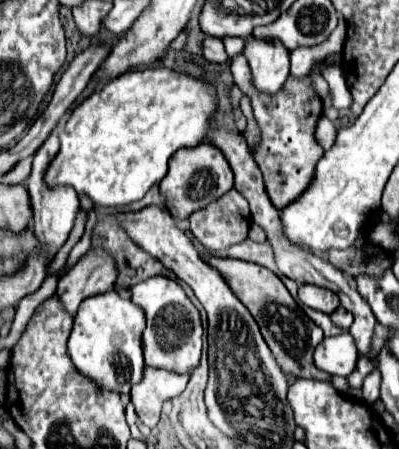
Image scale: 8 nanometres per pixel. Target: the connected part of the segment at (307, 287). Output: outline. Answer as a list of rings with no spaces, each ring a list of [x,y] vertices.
[[[301,284],[299,286],[299,300],[313,308],[313,310],[321,310],[325,314],[331,314],[337,306],[339,306],[339,296],[327,288],[321,286],[313,286],[313,284]]]

